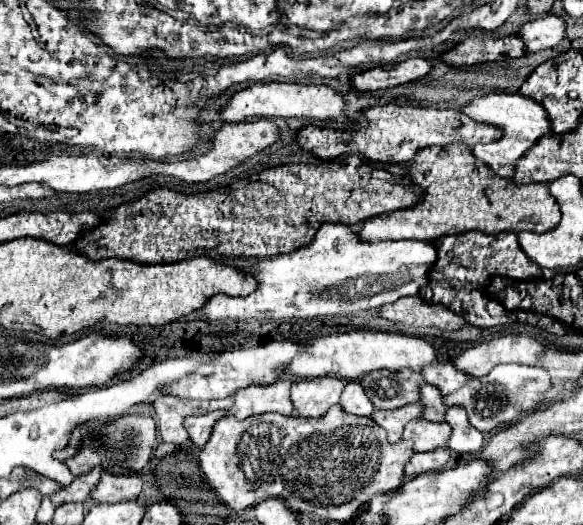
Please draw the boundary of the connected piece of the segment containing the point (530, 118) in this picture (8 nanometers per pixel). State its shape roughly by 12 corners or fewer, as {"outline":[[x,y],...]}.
{"outline":[[487,93],[463,107],[497,123],[499,141],[473,147],[497,175],[513,179],[541,137],[553,135],[545,107],[525,95]]}

